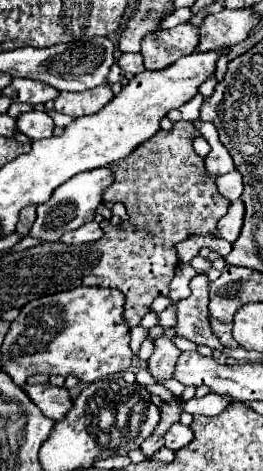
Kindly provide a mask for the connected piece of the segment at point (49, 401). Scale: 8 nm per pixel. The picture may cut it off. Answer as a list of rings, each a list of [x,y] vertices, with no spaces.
[[[24,384],[22,390],[42,410],[44,416],[48,416],[56,422],[64,420],[64,416],[74,406],[66,388],[58,388],[58,386],[52,386],[52,384],[36,384],[36,386]]]

